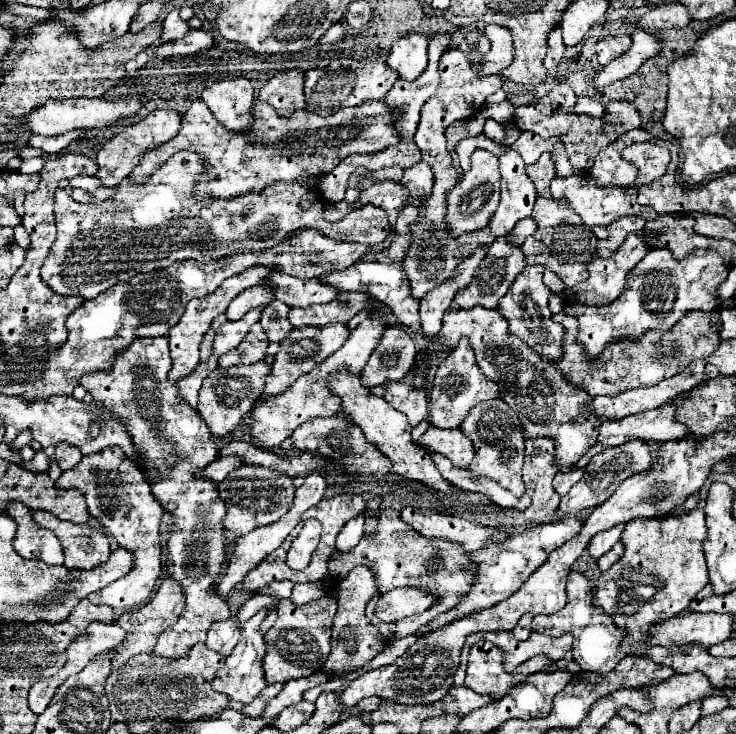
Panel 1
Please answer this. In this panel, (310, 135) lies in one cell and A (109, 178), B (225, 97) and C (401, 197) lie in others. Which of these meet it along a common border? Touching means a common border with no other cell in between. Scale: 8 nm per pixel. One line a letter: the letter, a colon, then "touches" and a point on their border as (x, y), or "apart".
A: touches (157, 148)
B: touches (225, 125)
C: apart

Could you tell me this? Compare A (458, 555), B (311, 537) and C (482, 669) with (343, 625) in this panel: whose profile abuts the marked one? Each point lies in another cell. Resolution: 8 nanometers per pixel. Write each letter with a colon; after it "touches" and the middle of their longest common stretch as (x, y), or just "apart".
A: touches (369, 599)
B: apart
C: apart

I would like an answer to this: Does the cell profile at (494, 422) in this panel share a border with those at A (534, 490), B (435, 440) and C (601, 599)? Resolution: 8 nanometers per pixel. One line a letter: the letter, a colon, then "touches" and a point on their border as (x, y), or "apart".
A: touches (523, 463)
B: touches (472, 445)
C: apart

